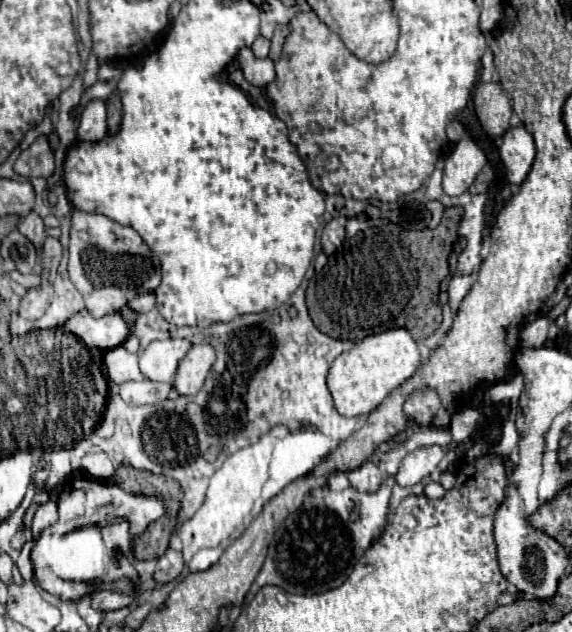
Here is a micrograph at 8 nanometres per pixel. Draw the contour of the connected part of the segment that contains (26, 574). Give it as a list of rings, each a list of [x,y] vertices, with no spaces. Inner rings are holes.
[[[26,545],[26,547],[20,551],[20,559],[16,561],[16,567],[18,567],[20,575],[24,577],[24,581],[32,581],[32,579],[34,579],[32,563],[30,563],[30,545]]]

